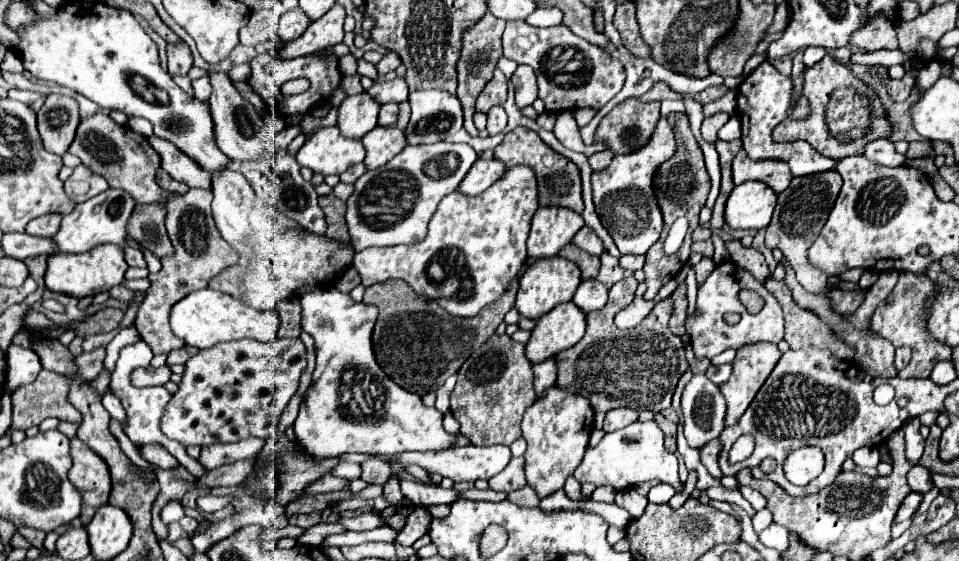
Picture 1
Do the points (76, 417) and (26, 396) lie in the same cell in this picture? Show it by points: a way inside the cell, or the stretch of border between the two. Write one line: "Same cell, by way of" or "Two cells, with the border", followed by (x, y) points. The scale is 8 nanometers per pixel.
Same cell, by way of (53, 396)

